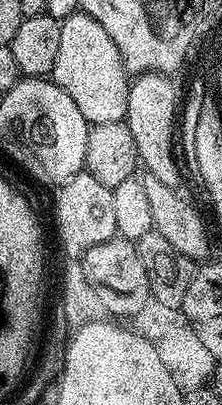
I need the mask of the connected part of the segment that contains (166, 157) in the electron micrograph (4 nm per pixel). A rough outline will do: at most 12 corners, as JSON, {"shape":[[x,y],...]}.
{"shape":[[137,75],[124,121],[140,166],[180,188],[173,88]]}

